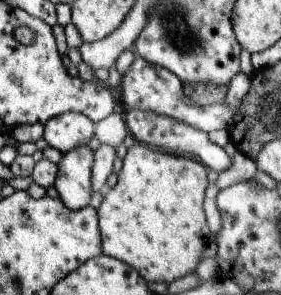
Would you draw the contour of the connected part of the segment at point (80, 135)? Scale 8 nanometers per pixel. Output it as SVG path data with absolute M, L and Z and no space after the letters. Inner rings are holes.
M65 112L43 122L42 138L48 147L67 153L78 145L86 145L93 136L93 122L77 112Z

